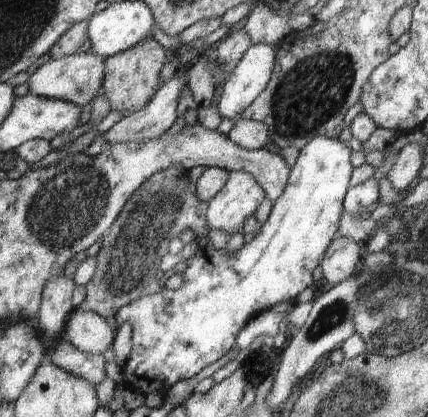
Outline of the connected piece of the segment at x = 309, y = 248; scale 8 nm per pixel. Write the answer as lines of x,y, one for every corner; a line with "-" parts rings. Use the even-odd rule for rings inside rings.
317,136
299,152
282,196
272,202
268,220
260,224
260,231
252,241
244,242
240,250
229,254
225,249
214,247
207,238
208,231
204,236
196,236
197,251
188,259
182,258
187,268
182,272
184,284
178,290
164,288
156,294
134,300
116,312
114,318
119,327
124,322
130,322
132,326
132,350
123,365
126,388
140,392
140,380
142,386
146,380
146,386
150,384
150,388
168,388
192,378
228,353
235,346
236,336
242,327
255,316
280,302
295,303
300,292
315,286
320,263
337,234
338,222
344,211
343,200
354,170
350,156
352,151
346,142

